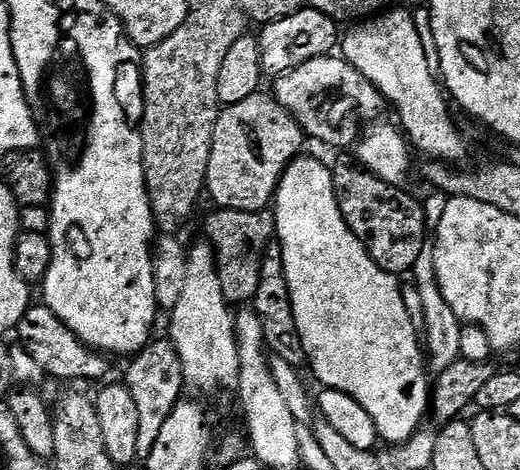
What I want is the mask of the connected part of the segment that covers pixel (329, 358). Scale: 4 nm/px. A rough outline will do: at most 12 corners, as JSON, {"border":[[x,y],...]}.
{"border":[[299,156],[274,194],[309,369],[376,424],[432,402],[403,283],[366,251],[333,169]]}

